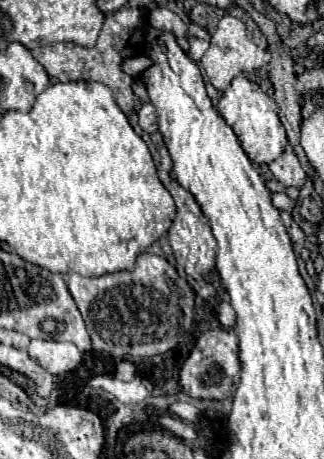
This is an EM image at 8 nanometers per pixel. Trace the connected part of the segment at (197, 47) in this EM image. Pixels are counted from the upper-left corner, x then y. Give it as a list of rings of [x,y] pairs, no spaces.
[[[193,38],[191,40],[191,58],[197,62],[203,54],[205,54],[205,50],[209,48],[209,42],[207,40],[199,40],[199,38]]]

